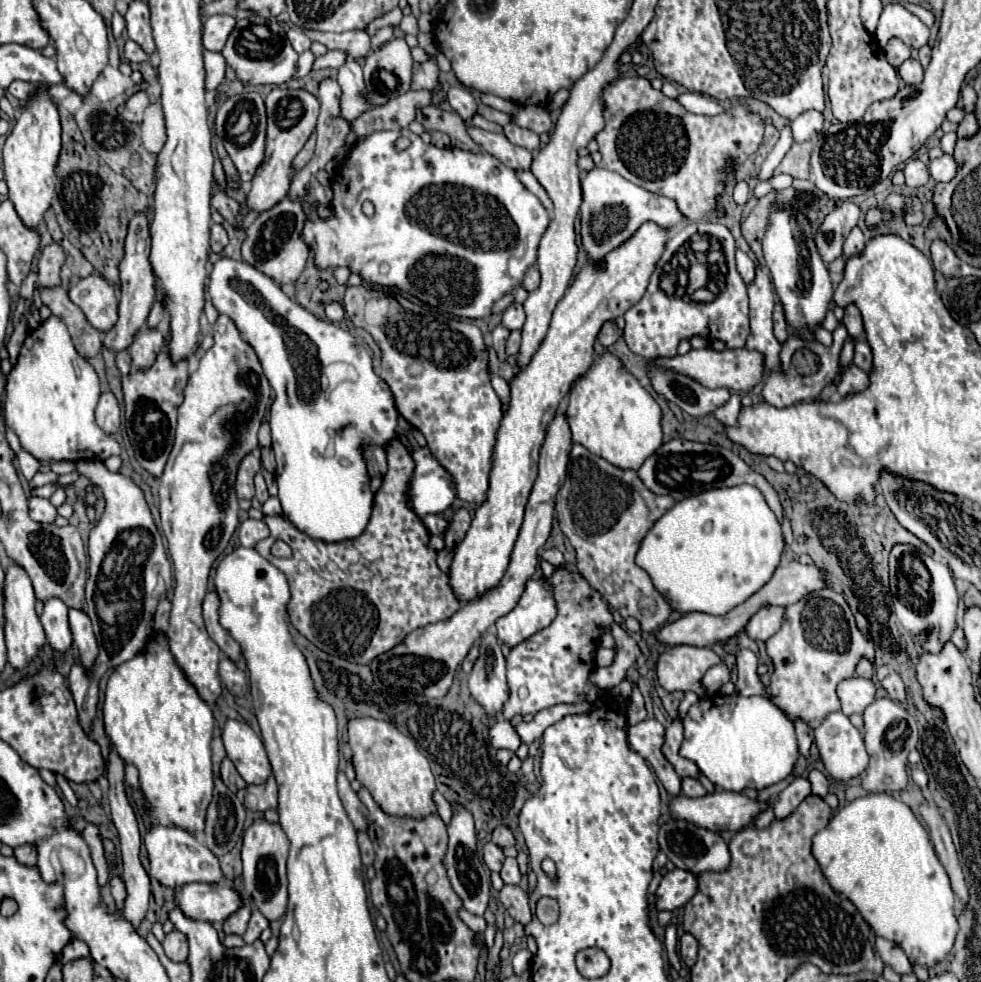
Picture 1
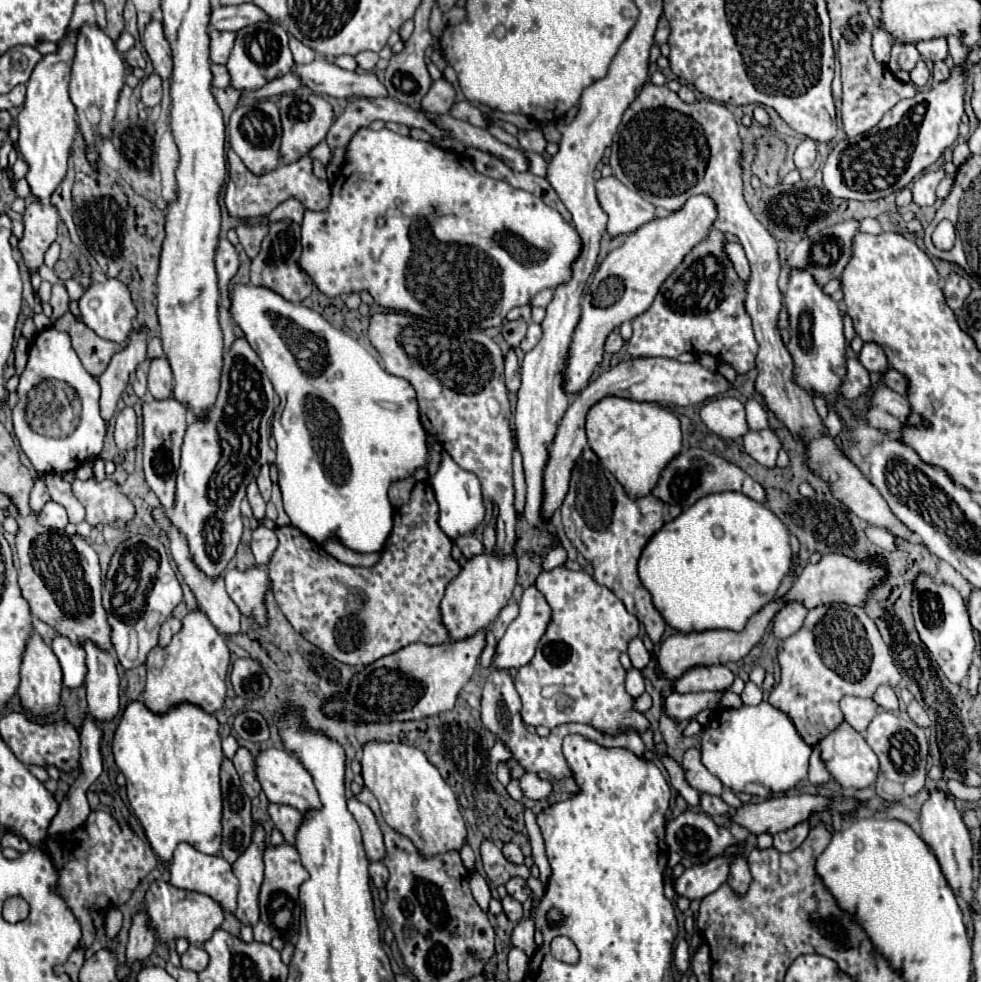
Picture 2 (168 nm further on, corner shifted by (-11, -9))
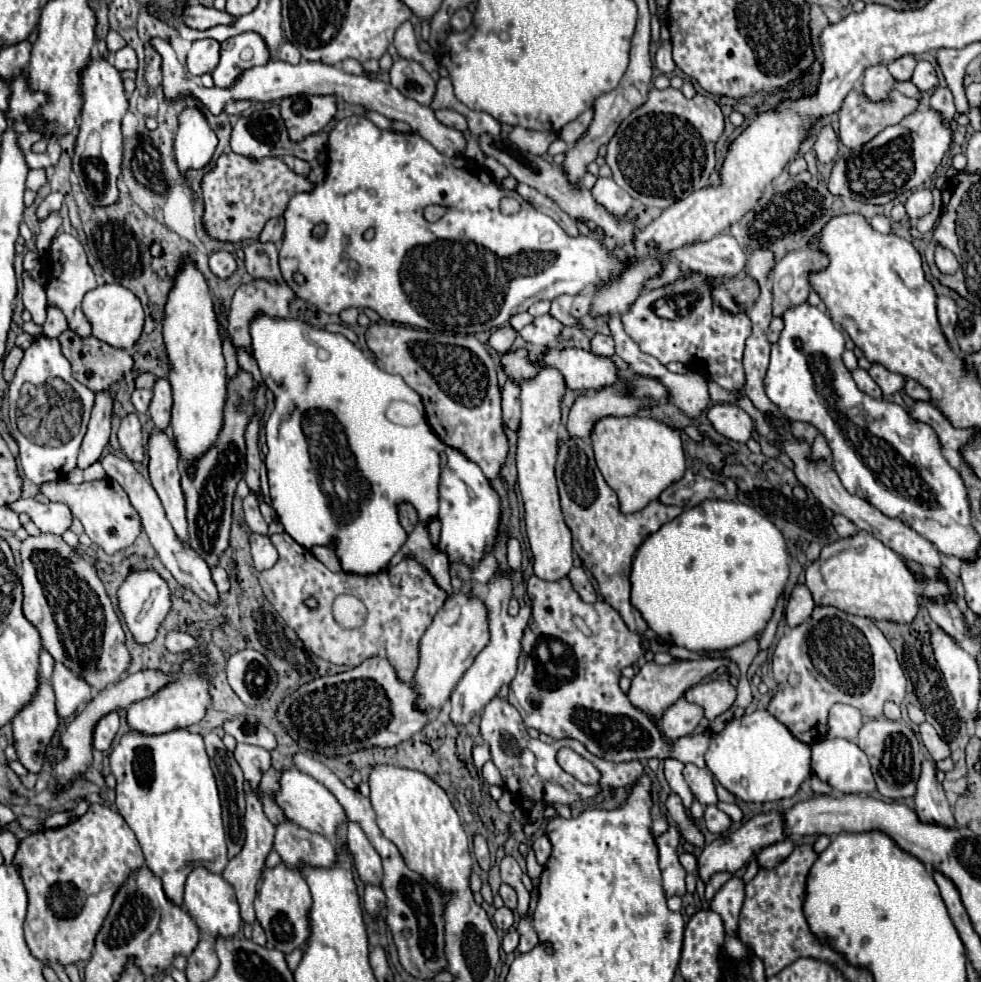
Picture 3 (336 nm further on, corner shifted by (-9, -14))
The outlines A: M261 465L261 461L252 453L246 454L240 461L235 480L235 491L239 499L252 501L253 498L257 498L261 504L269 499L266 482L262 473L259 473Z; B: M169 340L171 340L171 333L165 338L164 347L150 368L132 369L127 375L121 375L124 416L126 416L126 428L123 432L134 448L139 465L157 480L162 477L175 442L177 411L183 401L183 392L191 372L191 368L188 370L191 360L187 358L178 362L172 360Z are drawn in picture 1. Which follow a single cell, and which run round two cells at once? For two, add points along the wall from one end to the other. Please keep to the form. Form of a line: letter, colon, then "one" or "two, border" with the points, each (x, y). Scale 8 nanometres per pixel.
A: two, border (258, 473), (253, 477), (255, 497)
B: one

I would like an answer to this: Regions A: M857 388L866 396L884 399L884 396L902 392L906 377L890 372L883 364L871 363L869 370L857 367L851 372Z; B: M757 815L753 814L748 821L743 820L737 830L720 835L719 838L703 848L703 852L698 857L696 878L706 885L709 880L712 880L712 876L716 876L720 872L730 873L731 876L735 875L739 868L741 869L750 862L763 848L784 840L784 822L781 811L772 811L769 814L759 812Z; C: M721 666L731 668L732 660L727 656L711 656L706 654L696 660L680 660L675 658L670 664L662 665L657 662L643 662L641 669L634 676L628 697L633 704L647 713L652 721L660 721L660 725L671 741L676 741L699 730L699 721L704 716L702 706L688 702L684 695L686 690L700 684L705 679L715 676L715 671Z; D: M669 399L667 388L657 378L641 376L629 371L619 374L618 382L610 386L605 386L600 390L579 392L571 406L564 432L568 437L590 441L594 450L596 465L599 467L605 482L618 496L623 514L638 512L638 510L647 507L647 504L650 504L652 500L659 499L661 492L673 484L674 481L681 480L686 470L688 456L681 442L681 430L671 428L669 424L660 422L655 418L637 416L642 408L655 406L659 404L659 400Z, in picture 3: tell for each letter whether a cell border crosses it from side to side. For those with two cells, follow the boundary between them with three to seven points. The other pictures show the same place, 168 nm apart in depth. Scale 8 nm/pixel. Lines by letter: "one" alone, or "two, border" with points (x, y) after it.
A: two, border (867, 371), (876, 383), (884, 395)
B: one
C: two, border (683, 697), (679, 697), (670, 705), (662, 713), (660, 720)
D: two, border (636, 415), (604, 415), (592, 426), (589, 439)

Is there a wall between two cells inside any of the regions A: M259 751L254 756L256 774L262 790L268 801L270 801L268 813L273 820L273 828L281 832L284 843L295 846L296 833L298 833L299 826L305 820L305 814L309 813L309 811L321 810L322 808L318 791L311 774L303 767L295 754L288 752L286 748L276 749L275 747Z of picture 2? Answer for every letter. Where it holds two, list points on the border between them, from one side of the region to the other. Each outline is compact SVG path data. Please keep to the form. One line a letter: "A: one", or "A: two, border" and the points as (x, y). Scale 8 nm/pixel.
A: two, border (270, 803), (288, 804), (304, 814)

